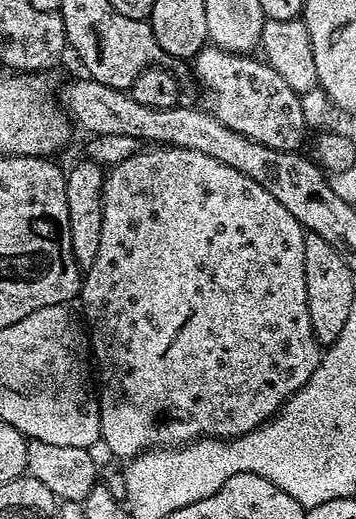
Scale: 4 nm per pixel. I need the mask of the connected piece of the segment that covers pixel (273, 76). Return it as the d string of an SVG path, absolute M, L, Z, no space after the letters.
M214 45L205 46L195 54L195 75L211 90L206 106L221 125L229 125L229 129L237 129L237 133L269 145L269 149L299 151L303 138L309 134L300 92L294 91L281 78L281 73L262 58L251 58L255 57L238 55Z

